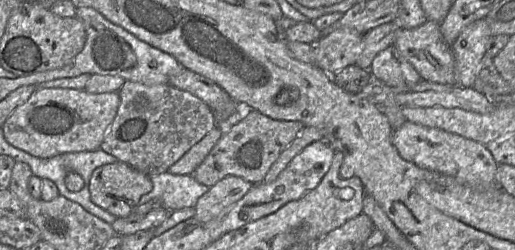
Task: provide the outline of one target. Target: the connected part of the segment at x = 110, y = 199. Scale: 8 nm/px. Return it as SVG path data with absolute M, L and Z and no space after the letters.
M120 161L96 168L89 183L91 201L115 217L128 217L140 205L140 198L152 188L150 176Z

